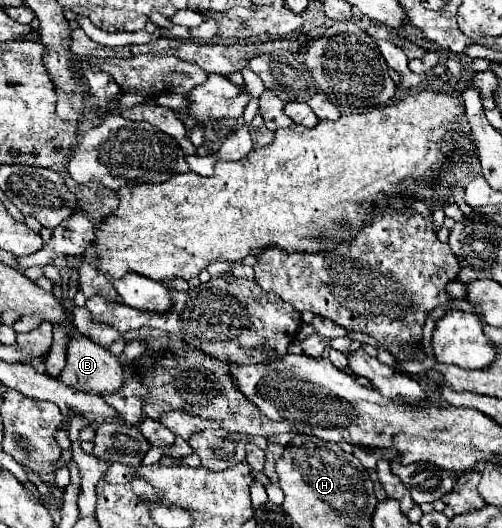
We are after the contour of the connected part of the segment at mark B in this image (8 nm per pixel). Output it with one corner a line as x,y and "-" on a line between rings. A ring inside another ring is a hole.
76,336
68,344
66,368
60,374
60,382
64,382
70,388
76,388
80,392
106,396
106,394
112,394
112,392
116,392
116,390
122,388
122,384
124,384
124,366
104,346
94,344
86,336

